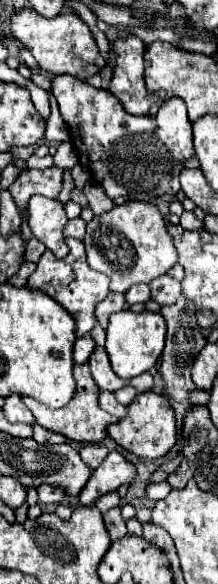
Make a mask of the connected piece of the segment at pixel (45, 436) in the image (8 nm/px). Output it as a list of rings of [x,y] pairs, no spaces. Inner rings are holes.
[[[37,423],[33,425],[33,439],[41,445],[55,445],[55,443],[65,443],[67,437],[63,437],[61,433],[55,433],[55,431],[47,431],[47,429],[41,429]]]

